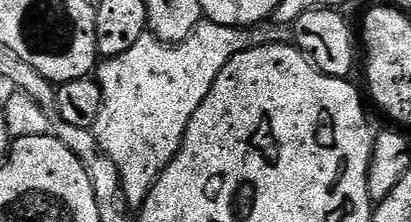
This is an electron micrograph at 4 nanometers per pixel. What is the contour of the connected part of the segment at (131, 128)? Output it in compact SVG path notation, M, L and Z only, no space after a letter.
M204 20L201 27L193 30L189 39L185 39L180 45L161 43L148 31L141 35L141 39L137 39L137 43L133 43L133 47L129 47L129 51L125 51L125 55L108 57L103 61L97 69L97 80L103 92L103 106L101 115L97 115L93 132L97 143L101 143L101 151L105 151L105 155L113 159L117 171L121 171L123 194L127 197L128 206L142 206L161 171L165 171L165 167L177 155L189 127L189 119L193 119L193 111L197 111L197 107L205 103L205 95L209 95L225 63L250 49L262 45L290 45L294 40L295 30L289 25L264 23L240 27L218 25Z

